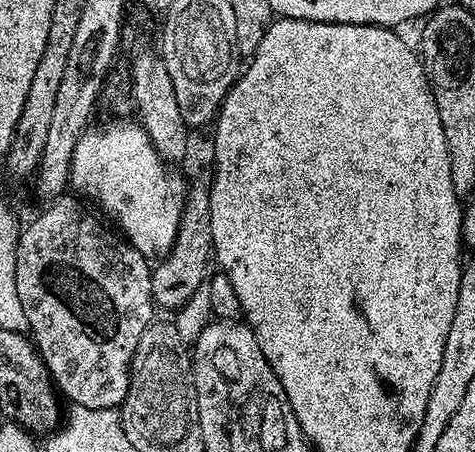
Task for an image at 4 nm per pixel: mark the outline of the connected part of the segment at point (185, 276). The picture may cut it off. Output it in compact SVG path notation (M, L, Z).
M192 178L187 185L185 205L181 209L181 225L179 226L173 249L162 261L154 264L151 272L151 298L155 300L156 308L163 310L164 307L168 313L174 313L183 307L185 301L189 297L193 297L193 293L197 293L197 289L201 284L208 282L209 270L207 271L207 266L212 266L212 263L213 221L211 220L211 185L206 178L195 180Z

